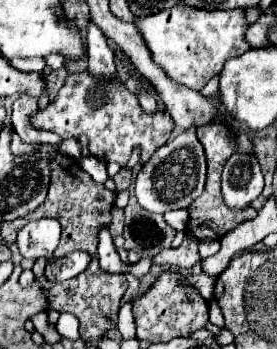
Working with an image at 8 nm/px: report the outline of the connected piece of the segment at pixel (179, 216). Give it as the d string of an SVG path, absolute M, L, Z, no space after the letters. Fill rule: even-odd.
M175 210L175 212L167 212L165 214L165 222L175 228L175 230L185 230L187 226L187 210Z

